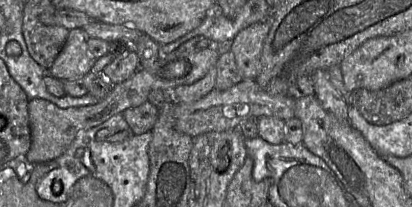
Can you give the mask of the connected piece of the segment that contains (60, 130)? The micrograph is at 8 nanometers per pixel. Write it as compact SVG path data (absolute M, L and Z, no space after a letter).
M177 59L167 63L157 74L155 74L156 65L157 61L150 69L137 70L127 80L114 84L106 97L100 99L94 105L62 109L44 99L35 98L30 100L28 103L28 112L32 142L26 154L27 160L33 164L52 161L65 152L80 131L98 126L112 116L122 114L128 108L142 105L148 101L148 95L152 90L159 89L172 92L177 86L193 84L203 77L198 71L193 71L191 74L184 76L190 69L190 64L185 59Z

